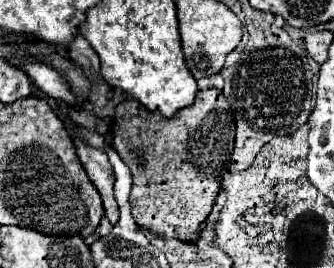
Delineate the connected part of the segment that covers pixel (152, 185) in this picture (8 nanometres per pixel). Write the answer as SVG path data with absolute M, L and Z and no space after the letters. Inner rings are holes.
M216 88L198 90L194 104L178 110L172 118L164 118L156 112L150 112L136 100L124 100L116 106L116 116L110 128L114 134L112 148L120 154L120 158L130 168L134 178L130 204L132 204L132 216L138 222L138 226L144 230L152 230L162 238L178 238L182 242L190 242L192 240L190 236L198 236L200 226L210 214L214 200L218 196L222 182L220 172L228 170L230 154L234 148L236 122L224 94ZM142 156L146 160L144 166L140 164Z

